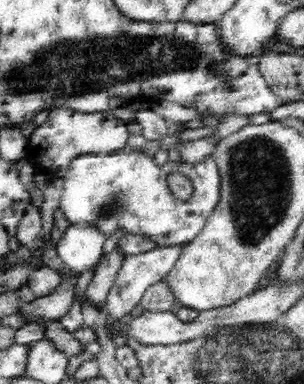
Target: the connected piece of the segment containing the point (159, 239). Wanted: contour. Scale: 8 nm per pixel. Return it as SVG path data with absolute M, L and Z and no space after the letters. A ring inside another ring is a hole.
M127 145L117 152L108 154L81 155L72 160L68 172L65 173L64 194L60 200L59 210L64 213L69 224L75 225L86 222L98 229L108 238L119 228L124 228L130 234L144 235L152 239L158 247L176 247L188 244L204 228L206 221L216 210L220 201L221 179L217 163L213 156L206 156L198 164L167 162L164 166L157 166L150 156L143 151L136 151ZM172 174L186 176L192 185L192 198L183 202L170 191L169 177Z

